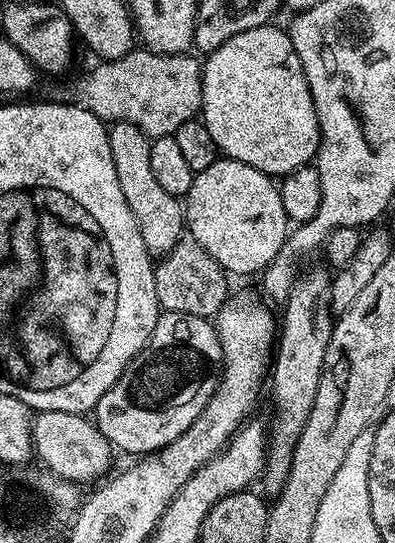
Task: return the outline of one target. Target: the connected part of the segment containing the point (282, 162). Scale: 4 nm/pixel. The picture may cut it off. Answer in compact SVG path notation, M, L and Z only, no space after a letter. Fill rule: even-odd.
M273 26L235 33L235 37L223 41L219 49L208 52L202 66L202 105L199 115L224 158L243 161L243 165L251 165L251 169L259 169L270 177L284 177L295 169L310 166L316 160L321 130L317 128L311 89L307 85L303 65L295 53L295 45L291 45L288 30L281 28L280 31Z

